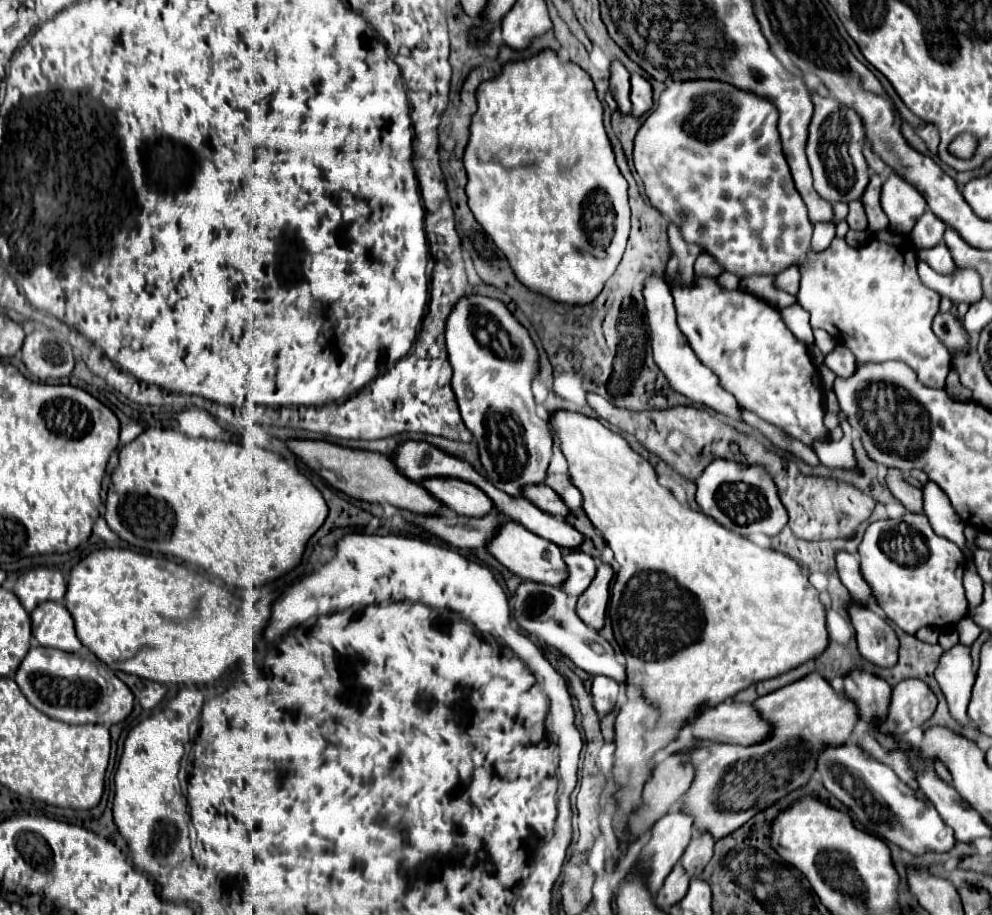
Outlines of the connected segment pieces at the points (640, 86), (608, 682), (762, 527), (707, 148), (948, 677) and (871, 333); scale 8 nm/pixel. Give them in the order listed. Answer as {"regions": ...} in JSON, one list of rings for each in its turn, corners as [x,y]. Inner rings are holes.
{"regions":[[[[632,75],[630,83],[632,83],[632,95],[630,95],[632,97],[632,113],[642,115],[642,113],[650,111],[650,107],[652,107],[650,83],[642,75]]],[[[604,675],[594,677],[590,695],[592,695],[592,707],[594,707],[594,711],[598,713],[600,719],[606,717],[608,713],[612,713],[612,709],[616,705],[618,689],[620,689],[620,685],[614,679],[604,677]]],[[[714,459],[696,479],[696,503],[700,511],[738,535],[778,535],[788,523],[788,515],[780,505],[776,485],[762,467],[746,467],[726,459]]],[[[672,81],[660,93],[652,113],[644,119],[634,137],[634,167],[650,203],[660,209],[668,221],[680,225],[684,241],[704,245],[704,253],[712,255],[724,271],[734,273],[740,279],[752,275],[778,275],[784,269],[798,265],[810,249],[812,221],[808,219],[808,209],[794,187],[782,155],[780,133],[776,129],[778,119],[778,109],[772,103],[726,81]],[[704,95],[718,95],[722,111],[712,119],[712,129],[704,129],[710,133],[692,133],[690,127],[686,127],[686,119]]],[[[958,643],[950,651],[946,651],[944,657],[940,659],[940,667],[936,669],[936,681],[942,693],[946,695],[952,719],[960,727],[966,727],[968,725],[966,707],[974,685],[970,647],[964,647]]],[[[890,229],[876,231],[872,239],[860,247],[852,247],[846,239],[836,237],[828,249],[820,253],[808,251],[804,263],[800,265],[802,279],[796,299],[810,313],[812,329],[828,331],[838,343],[846,345],[854,353],[858,363],[898,359],[914,369],[920,383],[934,389],[944,389],[944,381],[950,371],[950,357],[932,331],[932,319],[938,313],[940,295],[920,283],[917,263],[916,251],[910,249],[908,237]]]]}

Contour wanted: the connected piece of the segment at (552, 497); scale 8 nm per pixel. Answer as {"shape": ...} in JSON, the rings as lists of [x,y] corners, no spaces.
{"shape":[[[544,483],[540,485],[530,485],[522,489],[522,495],[532,501],[538,509],[550,513],[550,515],[568,515],[568,507],[566,503],[558,497],[558,493],[554,493],[550,487],[546,487]]]}

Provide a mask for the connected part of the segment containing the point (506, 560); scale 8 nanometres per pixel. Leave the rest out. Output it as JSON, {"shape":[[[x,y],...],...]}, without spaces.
{"shape":[[[502,521],[494,537],[488,539],[486,551],[502,563],[508,571],[518,575],[520,579],[530,579],[530,581],[542,581],[548,585],[560,585],[566,579],[566,565],[560,553],[560,547],[554,545],[552,541],[546,541],[528,529],[524,529],[520,523],[514,521]]]}

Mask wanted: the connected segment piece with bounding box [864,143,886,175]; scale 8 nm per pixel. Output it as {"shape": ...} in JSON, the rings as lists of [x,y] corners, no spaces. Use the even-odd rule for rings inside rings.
{"shape":[[[868,143],[864,145],[864,157],[866,157],[866,161],[868,161],[868,165],[870,165],[870,169],[872,169],[874,173],[878,173],[878,175],[882,175],[882,173],[884,173],[886,163],[884,163],[878,155],[874,155],[874,153],[872,153],[872,149],[870,149],[870,145],[868,145]]]}

